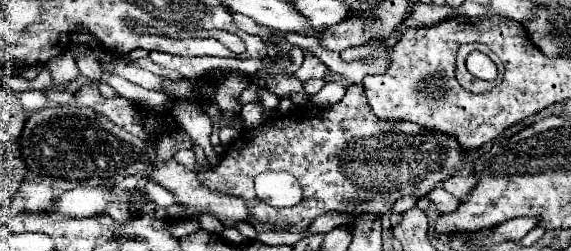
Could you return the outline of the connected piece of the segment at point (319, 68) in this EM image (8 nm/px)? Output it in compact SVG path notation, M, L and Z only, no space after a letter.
M306 53L306 57L304 57L304 63L300 65L300 69L296 71L296 73L292 73L294 77L298 77L300 81L308 81L308 79L324 79L324 77L328 77L328 67L320 61L320 59L316 59L316 57L312 57L310 53Z

